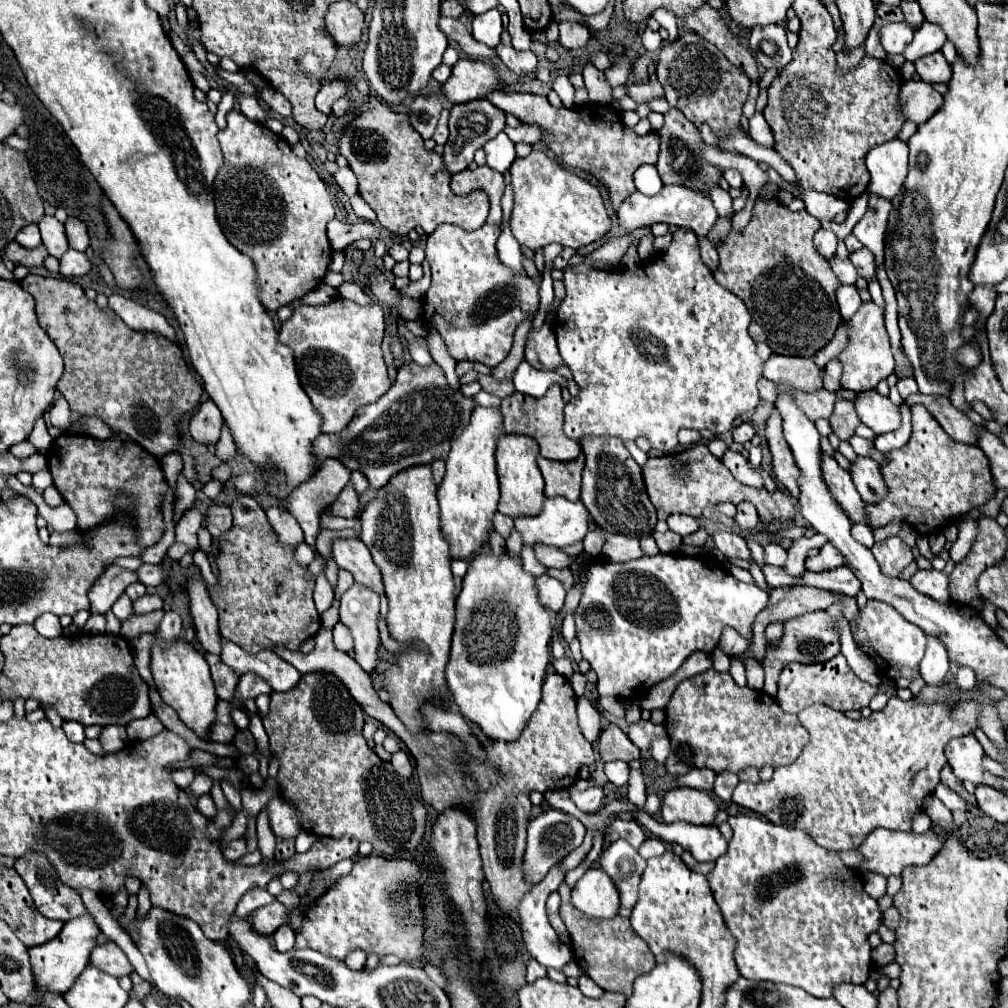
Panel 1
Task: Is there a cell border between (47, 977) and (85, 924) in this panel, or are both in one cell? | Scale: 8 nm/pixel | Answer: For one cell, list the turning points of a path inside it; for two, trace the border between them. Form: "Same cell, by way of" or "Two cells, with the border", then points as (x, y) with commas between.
Same cell, by way of (58, 969)

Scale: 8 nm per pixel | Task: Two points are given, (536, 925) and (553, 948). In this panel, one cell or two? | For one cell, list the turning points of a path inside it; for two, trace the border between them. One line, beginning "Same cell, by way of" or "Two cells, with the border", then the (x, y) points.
Same cell, by way of (540, 939)

